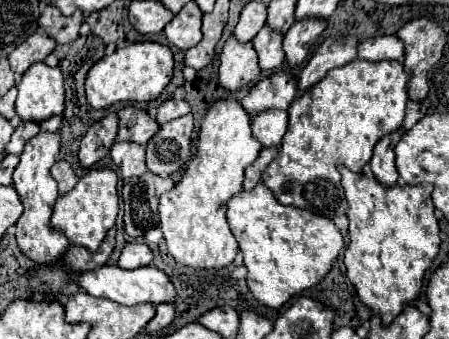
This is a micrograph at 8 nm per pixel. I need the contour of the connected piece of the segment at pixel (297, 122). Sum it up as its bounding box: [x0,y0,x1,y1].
[262,60,410,218]

